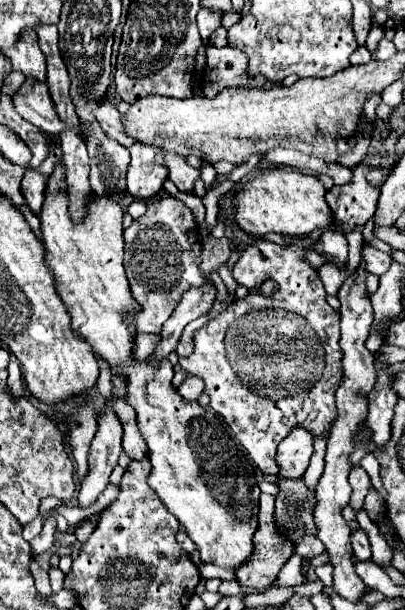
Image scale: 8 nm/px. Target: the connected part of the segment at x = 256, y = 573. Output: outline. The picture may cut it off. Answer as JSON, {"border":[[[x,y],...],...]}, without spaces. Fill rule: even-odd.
{"border":[[[261,493],[259,498],[260,506],[260,528],[256,530],[256,556],[252,556],[252,560],[248,560],[248,566],[244,564],[244,568],[240,568],[240,572],[236,572],[236,580],[240,586],[244,588],[254,588],[254,590],[268,590],[276,584],[278,580],[278,572],[282,570],[282,566],[290,560],[290,556],[296,552],[296,546],[280,534],[280,528],[274,520],[274,498],[265,493]]]}

